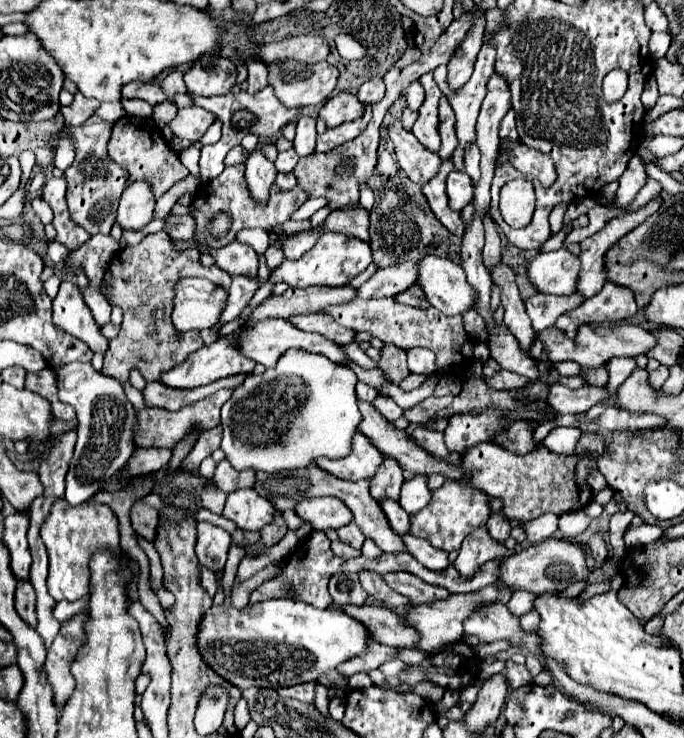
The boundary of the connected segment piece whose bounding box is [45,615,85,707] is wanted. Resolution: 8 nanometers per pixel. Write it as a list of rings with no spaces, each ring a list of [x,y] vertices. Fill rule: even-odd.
[[[75,615],[69,621],[61,623],[61,629],[47,651],[45,669],[49,675],[49,683],[55,693],[55,703],[65,705],[67,697],[71,697],[75,689],[75,679],[71,677],[71,661],[77,653],[77,647],[83,645],[83,619],[85,615]]]

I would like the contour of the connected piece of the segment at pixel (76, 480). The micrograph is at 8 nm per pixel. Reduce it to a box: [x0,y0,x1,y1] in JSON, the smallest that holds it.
[53,363,135,505]

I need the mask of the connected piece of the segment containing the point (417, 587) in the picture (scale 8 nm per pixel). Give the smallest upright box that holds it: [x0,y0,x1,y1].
[383,573,449,605]

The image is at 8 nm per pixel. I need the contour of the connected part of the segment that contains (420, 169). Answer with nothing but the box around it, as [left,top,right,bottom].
[387,119,441,185]

